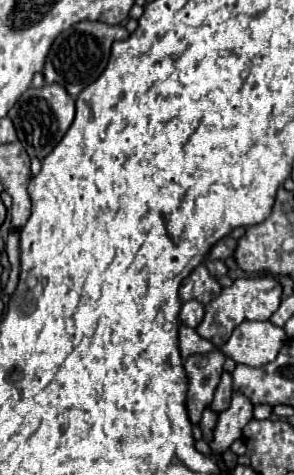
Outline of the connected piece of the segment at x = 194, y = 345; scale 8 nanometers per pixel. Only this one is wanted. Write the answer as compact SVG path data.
M182 324L178 338L180 338L180 354L182 354L184 360L188 356L192 356L194 352L210 352L210 350L214 350L214 344L204 340L202 336L198 336L198 332L194 328L190 328L190 326Z

